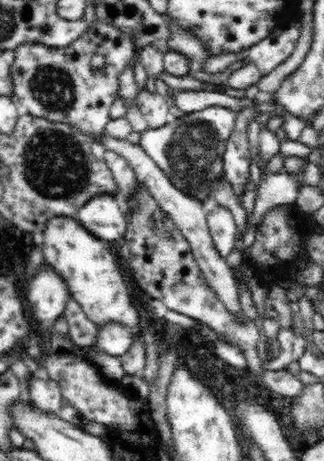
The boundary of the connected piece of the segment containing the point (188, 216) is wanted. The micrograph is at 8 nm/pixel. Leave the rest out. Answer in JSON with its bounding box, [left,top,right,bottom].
[95,132,243,319]

